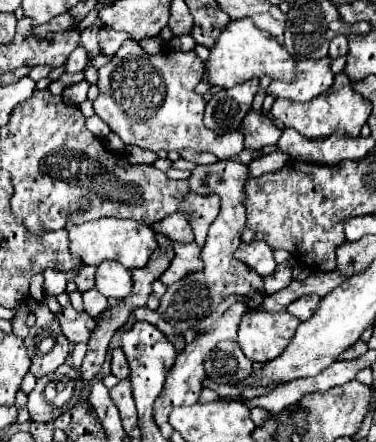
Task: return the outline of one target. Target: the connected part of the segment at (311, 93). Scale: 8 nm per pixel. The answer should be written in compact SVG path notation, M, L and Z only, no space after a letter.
M329 56L323 60L299 60L295 80L293 82L273 80L265 88L265 94L273 98L287 98L293 102L309 102L311 98L331 88L335 74L331 72L329 62L331 62Z

